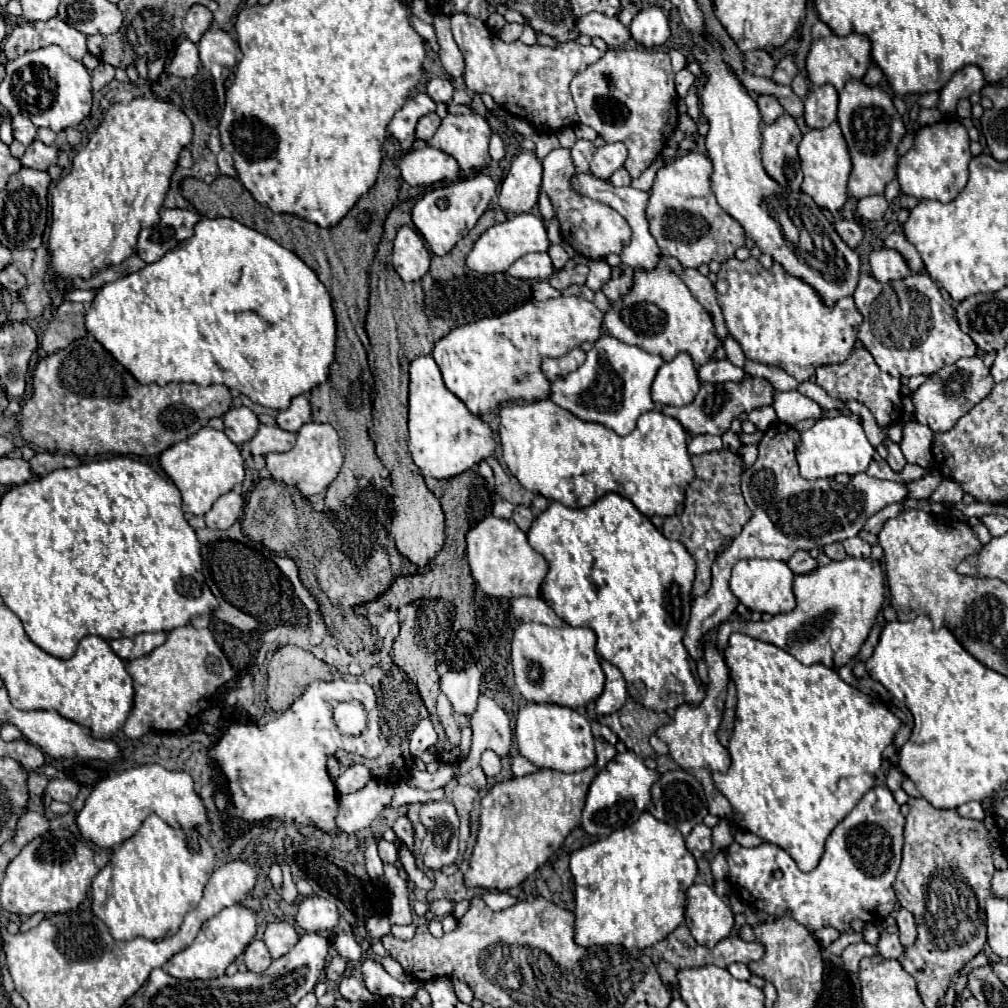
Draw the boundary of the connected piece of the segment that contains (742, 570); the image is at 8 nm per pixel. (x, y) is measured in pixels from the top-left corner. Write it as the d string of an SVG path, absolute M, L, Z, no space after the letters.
M743 559L733 567L729 587L731 587L733 595L745 607L749 607L751 611L777 615L777 613L793 611L795 605L797 605L795 595L791 591L793 577L795 577L795 573L791 573L787 563L783 563L783 561L775 561L775 559Z

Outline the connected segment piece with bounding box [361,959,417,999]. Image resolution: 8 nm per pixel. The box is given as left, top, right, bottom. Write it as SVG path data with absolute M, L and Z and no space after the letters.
M363 959L361 963L361 971L363 971L363 981L365 981L365 987L371 991L371 993L377 993L381 997L389 997L389 995L395 995L395 997L401 997L401 999L411 999L417 991L417 983L415 981L407 981L407 983L401 983L397 979L393 979L379 961L373 961L373 959Z

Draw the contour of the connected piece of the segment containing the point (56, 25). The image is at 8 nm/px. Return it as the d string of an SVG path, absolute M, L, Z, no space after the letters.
M53 17L49 21L25 21L17 25L11 35L5 37L3 55L11 61L15 57L21 57L23 53L47 45L59 45L69 57L77 61L81 61L87 53L87 37L65 21L59 21L59 17Z

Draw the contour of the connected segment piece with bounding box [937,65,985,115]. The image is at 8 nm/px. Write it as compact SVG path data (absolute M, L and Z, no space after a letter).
M967 65L955 73L955 77L939 91L939 111L945 115L951 115L955 111L955 105L961 97L969 97L971 93L979 91L985 85L985 77L979 67Z

